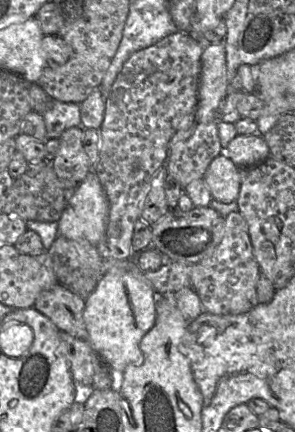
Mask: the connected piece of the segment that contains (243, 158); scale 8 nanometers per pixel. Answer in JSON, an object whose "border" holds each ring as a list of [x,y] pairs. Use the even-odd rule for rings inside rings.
{"border":[[[260,134],[237,135],[219,155],[228,157],[238,168],[250,168],[268,157],[269,148]]]}

